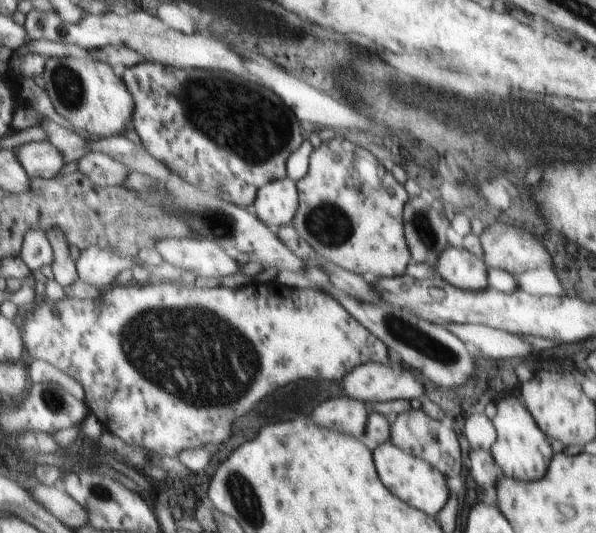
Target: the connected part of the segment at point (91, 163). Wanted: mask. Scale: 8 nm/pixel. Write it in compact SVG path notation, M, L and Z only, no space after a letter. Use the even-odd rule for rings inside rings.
M99 152L85 154L77 161L78 169L97 186L121 186L131 171L119 160Z

